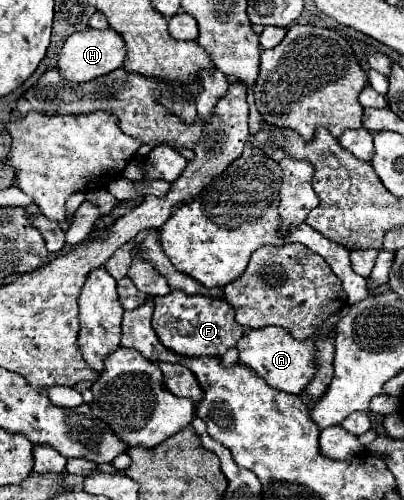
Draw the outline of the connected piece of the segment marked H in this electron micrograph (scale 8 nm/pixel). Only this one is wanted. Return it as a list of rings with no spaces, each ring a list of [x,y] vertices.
[[[86,28],[84,32],[72,34],[64,42],[60,56],[58,56],[58,70],[72,84],[84,84],[84,82],[90,82],[98,76],[104,76],[104,74],[120,68],[124,64],[124,58],[126,58],[126,44],[124,44],[124,38],[116,30],[112,30],[112,28],[108,28],[108,30]]]

